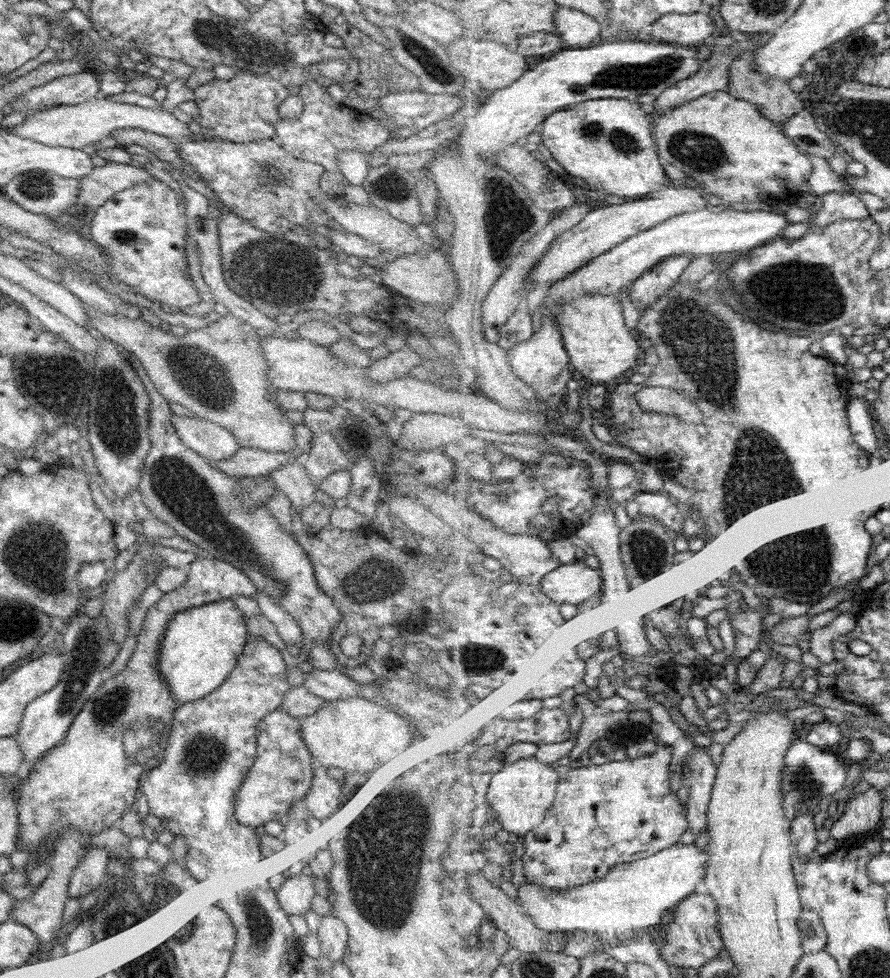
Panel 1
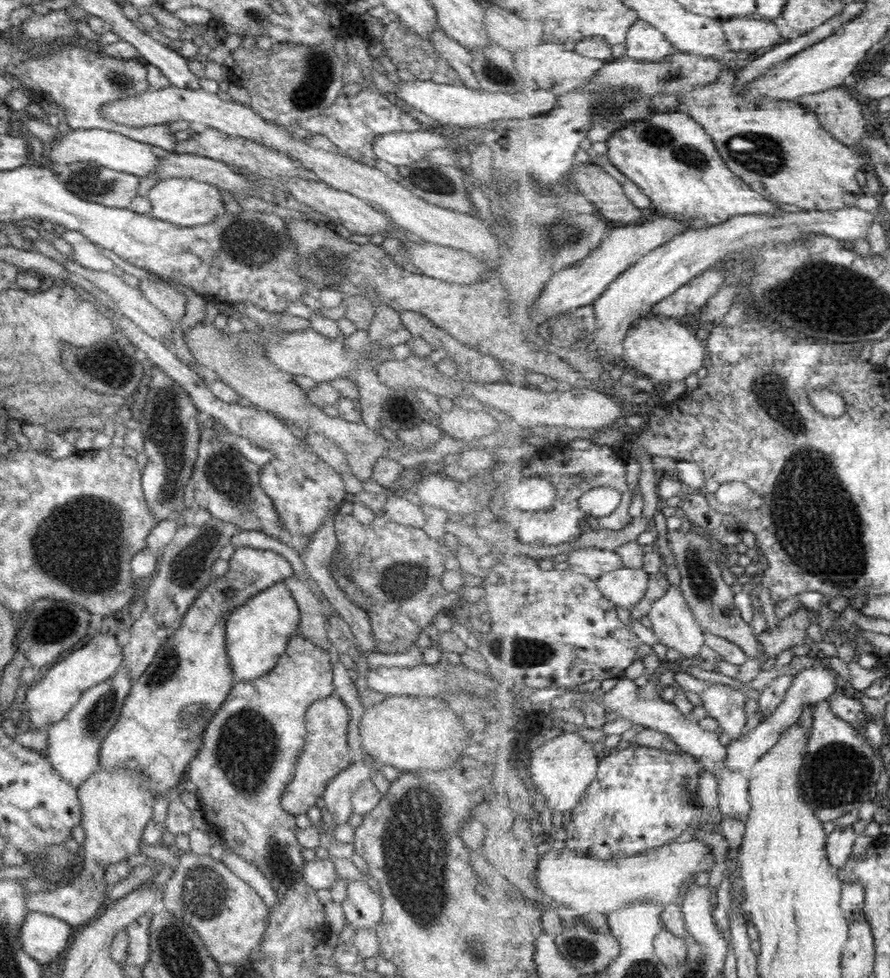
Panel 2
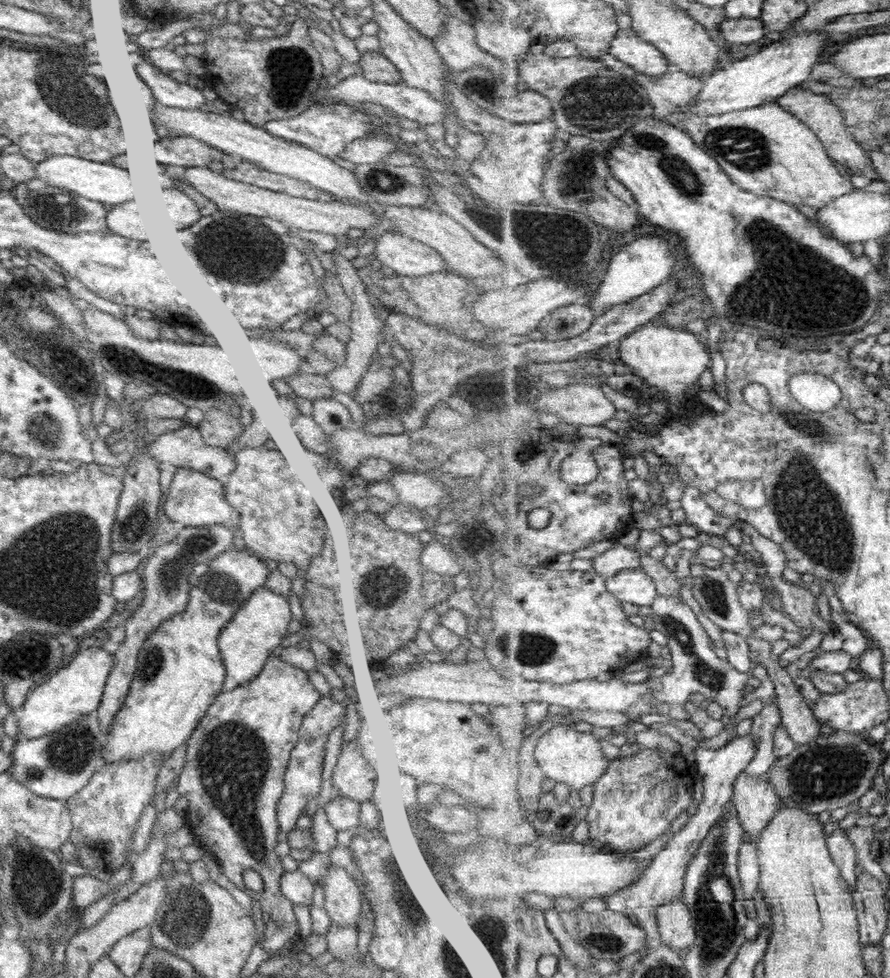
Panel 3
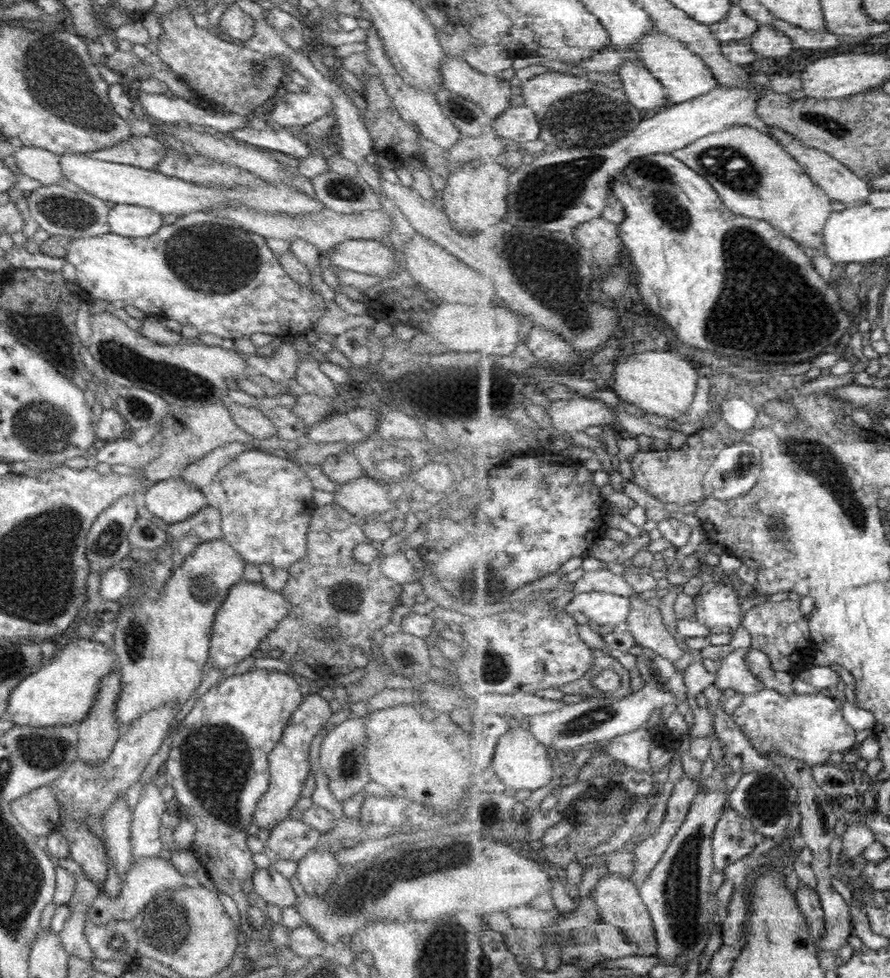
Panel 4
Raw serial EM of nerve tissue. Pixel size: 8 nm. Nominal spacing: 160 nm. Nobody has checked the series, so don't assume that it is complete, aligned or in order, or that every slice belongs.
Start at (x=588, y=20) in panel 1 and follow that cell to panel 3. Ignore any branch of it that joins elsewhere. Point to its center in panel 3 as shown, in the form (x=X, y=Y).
(x=628, y=46)

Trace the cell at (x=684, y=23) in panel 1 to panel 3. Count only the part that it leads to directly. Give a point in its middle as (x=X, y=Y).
(x=746, y=31)

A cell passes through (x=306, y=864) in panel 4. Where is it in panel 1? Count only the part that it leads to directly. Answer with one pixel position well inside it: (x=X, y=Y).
(x=332, y=936)

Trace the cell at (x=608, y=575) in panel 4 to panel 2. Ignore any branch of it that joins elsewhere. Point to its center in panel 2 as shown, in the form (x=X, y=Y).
(x=592, y=563)

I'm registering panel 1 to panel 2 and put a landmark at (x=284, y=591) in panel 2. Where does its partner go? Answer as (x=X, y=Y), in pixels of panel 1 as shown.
(x=234, y=601)

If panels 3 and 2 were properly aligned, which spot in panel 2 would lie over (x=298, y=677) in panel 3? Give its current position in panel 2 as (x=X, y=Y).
(x=309, y=665)

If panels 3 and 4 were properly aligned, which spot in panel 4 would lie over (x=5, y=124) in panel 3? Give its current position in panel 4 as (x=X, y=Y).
(x=6, y=118)

